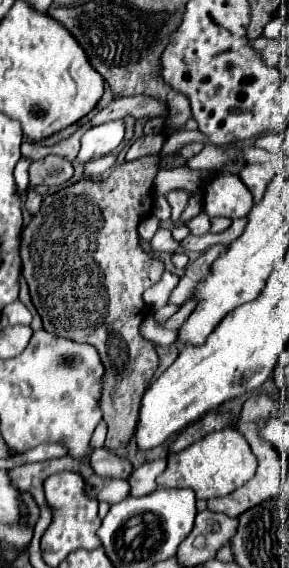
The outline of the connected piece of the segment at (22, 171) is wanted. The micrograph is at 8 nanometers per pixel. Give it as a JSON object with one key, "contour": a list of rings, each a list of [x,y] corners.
{"contour":[[[20,159],[20,163],[16,165],[16,193],[24,195],[24,191],[28,189],[28,159]]]}

